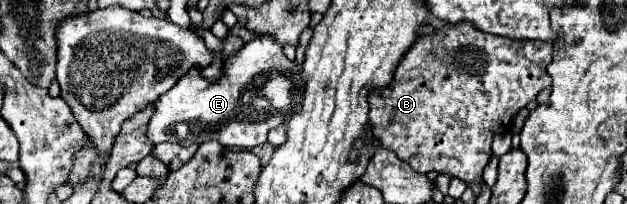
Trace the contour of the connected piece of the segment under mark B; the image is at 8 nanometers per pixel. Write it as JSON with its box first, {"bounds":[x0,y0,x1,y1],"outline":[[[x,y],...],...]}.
{"bounds":[370,23,552,185],"outline":[[[458,23],[454,27],[442,27],[438,29],[436,33],[432,35],[422,35],[414,47],[404,55],[404,59],[400,61],[398,69],[396,69],[396,75],[394,75],[394,81],[380,89],[380,93],[372,93],[370,95],[370,121],[372,121],[372,133],[374,137],[384,145],[384,149],[390,149],[394,151],[402,161],[406,161],[414,171],[418,173],[430,173],[430,171],[436,171],[436,173],[446,173],[450,177],[458,177],[462,181],[466,181],[468,185],[478,181],[482,177],[482,171],[486,167],[486,163],[490,161],[492,157],[492,151],[490,151],[490,145],[492,145],[492,139],[494,135],[500,135],[500,133],[506,133],[508,131],[508,125],[512,121],[512,117],[524,109],[530,101],[536,99],[536,95],[550,85],[550,75],[546,73],[546,67],[552,59],[552,41],[512,41],[512,39],[506,39],[506,37],[496,37],[496,35],[490,35],[490,33],[484,33],[484,31],[478,31],[474,25],[468,25],[468,23]]]}

